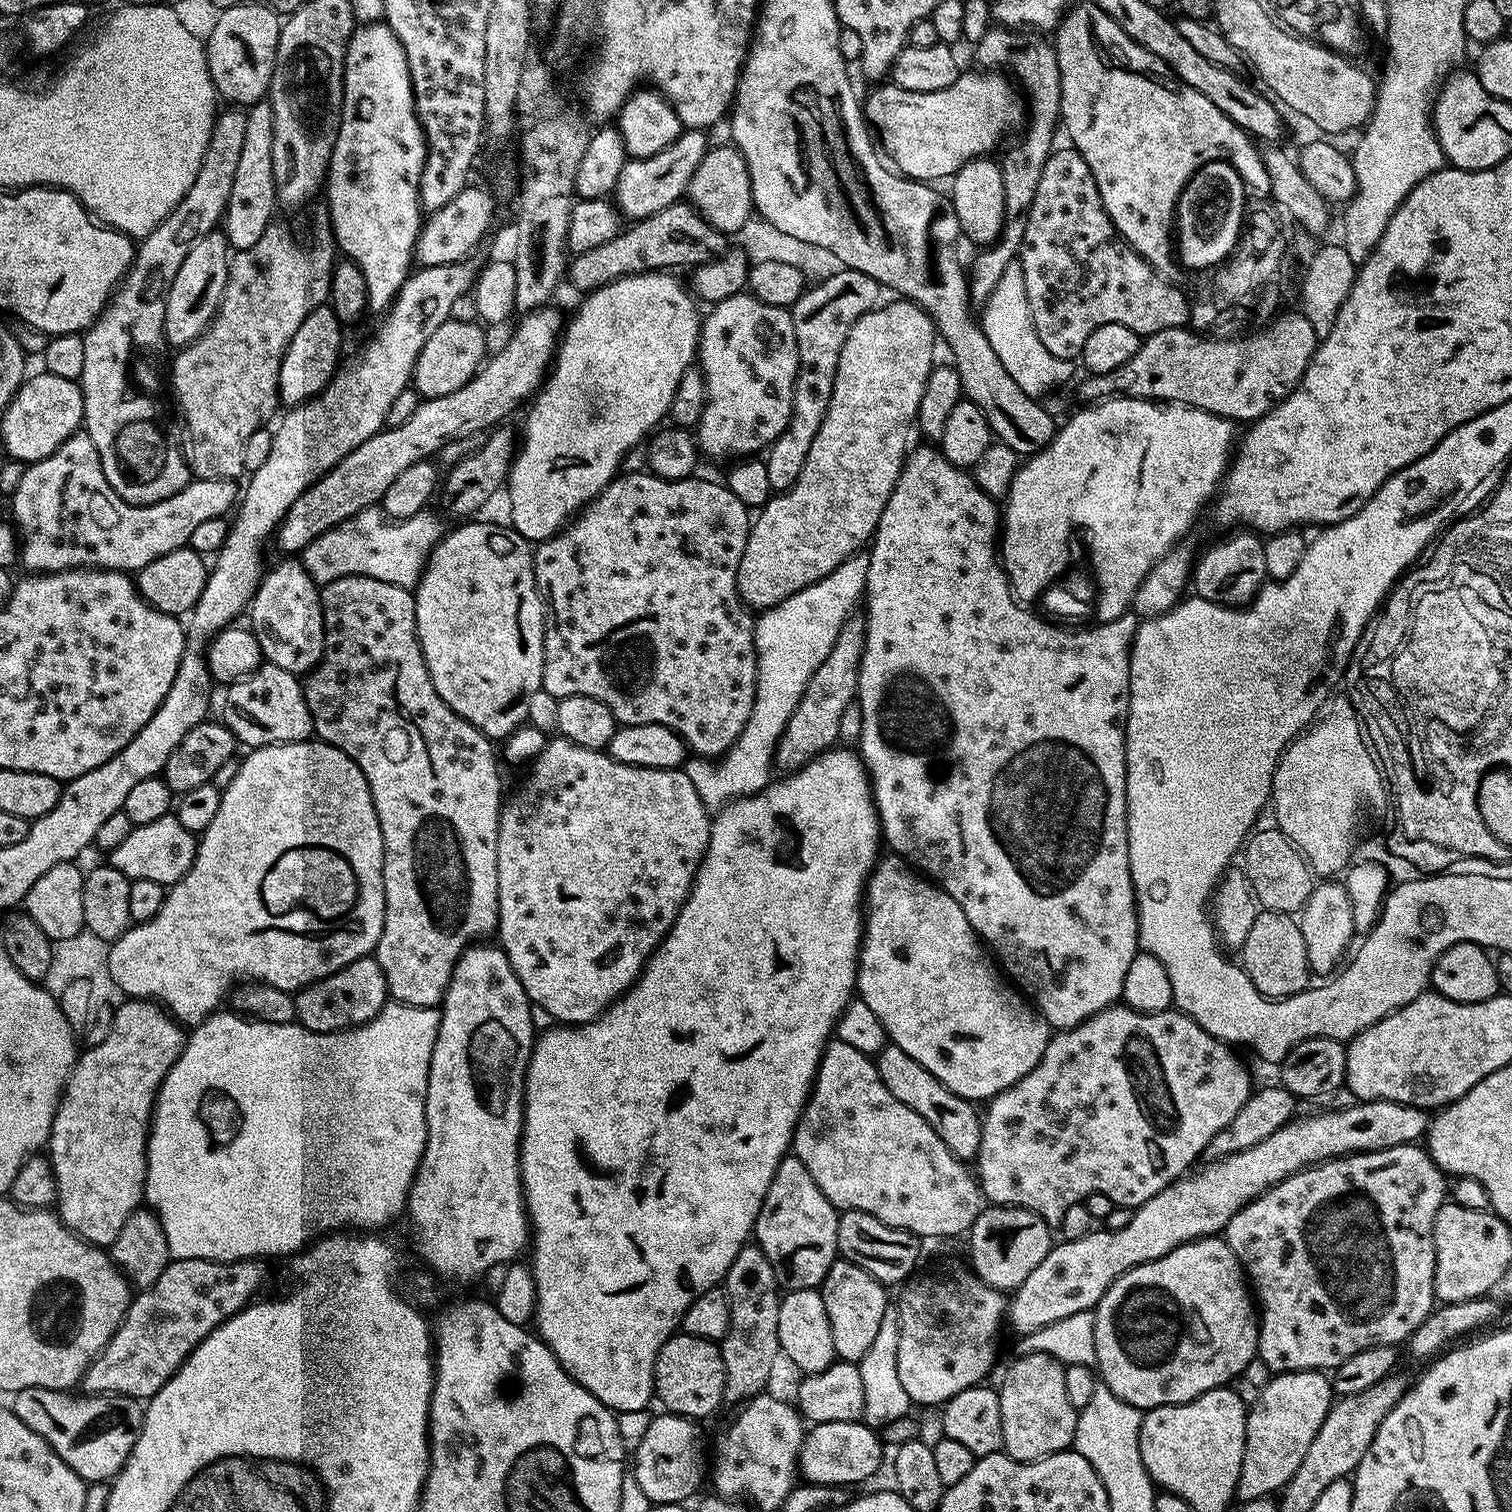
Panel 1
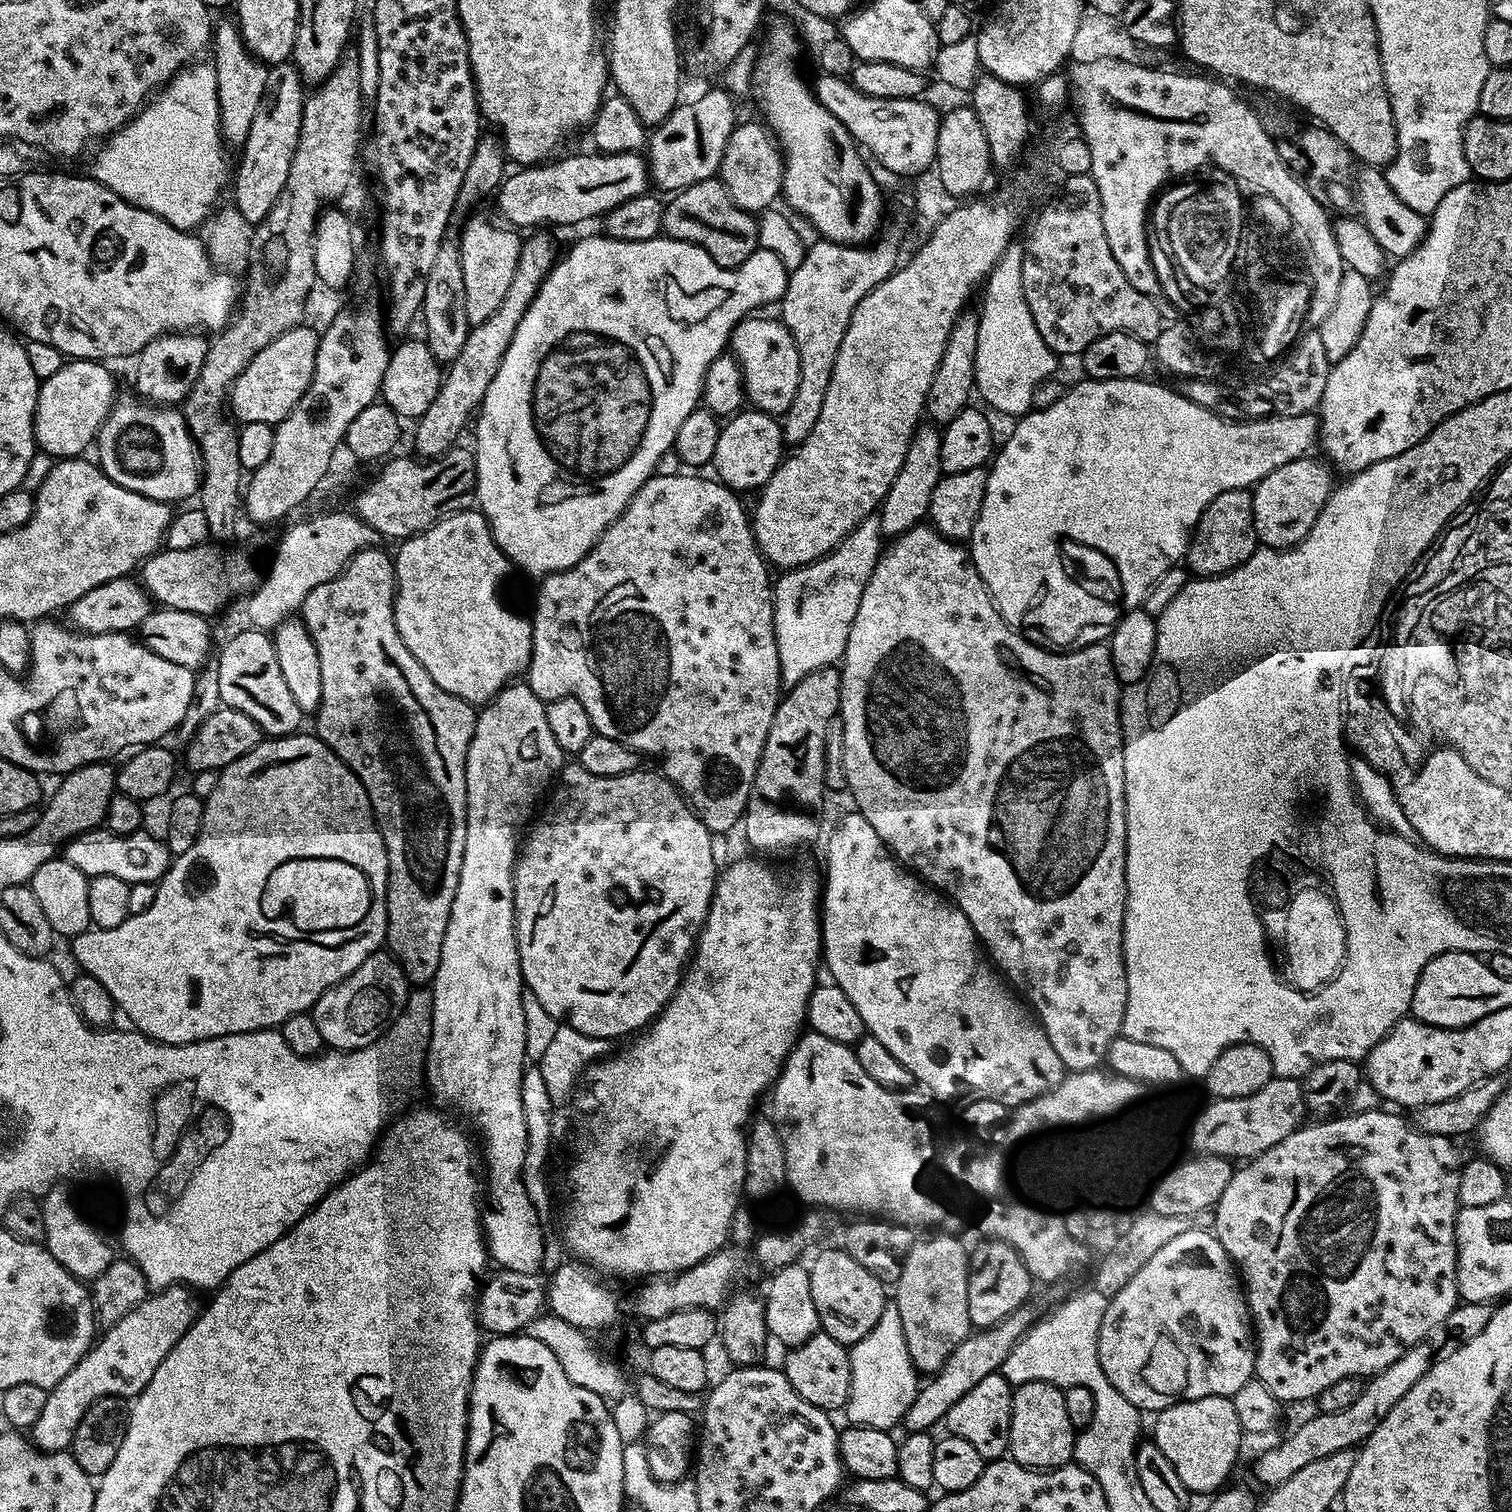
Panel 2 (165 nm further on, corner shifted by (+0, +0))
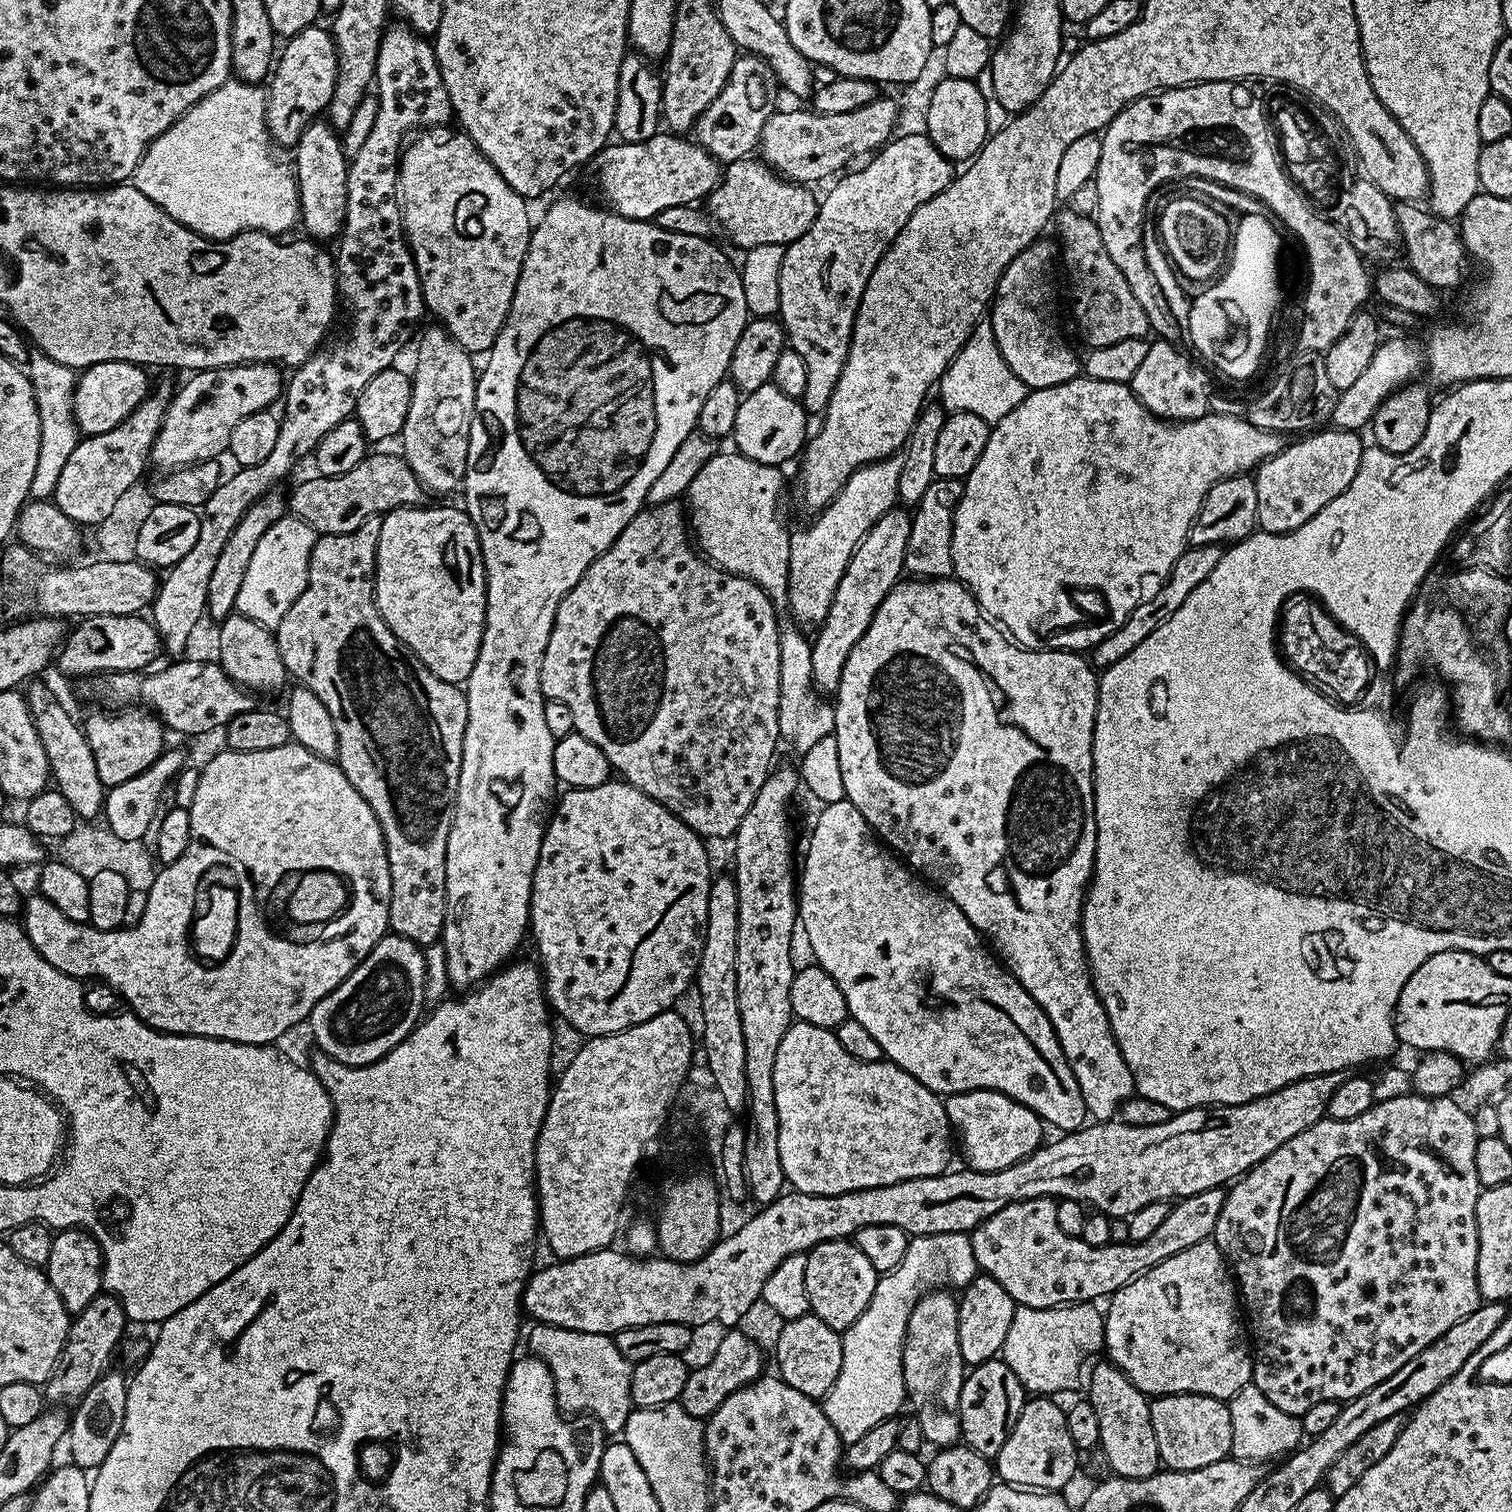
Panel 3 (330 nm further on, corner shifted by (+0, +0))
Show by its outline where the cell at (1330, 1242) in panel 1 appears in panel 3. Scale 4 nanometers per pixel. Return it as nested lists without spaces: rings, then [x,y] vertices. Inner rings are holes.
[[[1409,1094],[1404,1097],[1393,1098],[1390,1101],[1373,1103],[1372,1108],[1366,1110],[1366,1114],[1358,1114],[1358,1118],[1350,1118],[1349,1120],[1333,1120],[1331,1118],[1320,1119],[1316,1124],[1306,1130],[1302,1130],[1296,1137],[1290,1138],[1284,1145],[1274,1150],[1264,1161],[1258,1162],[1249,1172],[1245,1172],[1239,1180],[1235,1181],[1235,1183],[1227,1189],[1225,1204],[1222,1206],[1222,1212],[1219,1214],[1217,1220],[1214,1242],[1219,1246],[1220,1253],[1224,1256],[1224,1259],[1228,1261],[1231,1271],[1234,1273],[1234,1279],[1238,1285],[1238,1292],[1242,1297],[1242,1304],[1246,1309],[1247,1319],[1250,1321],[1250,1336],[1254,1341],[1251,1383],[1256,1384],[1258,1390],[1260,1390],[1262,1394],[1266,1394],[1266,1398],[1270,1398],[1270,1402],[1272,1402],[1274,1406],[1278,1406],[1278,1409],[1285,1411],[1288,1415],[1301,1417],[1306,1410],[1310,1410],[1310,1406],[1314,1406],[1318,1402],[1330,1402],[1331,1400],[1347,1402],[1358,1398],[1362,1394],[1366,1394],[1366,1390],[1378,1386],[1378,1382],[1390,1378],[1390,1374],[1394,1374],[1394,1370],[1399,1370],[1400,1367],[1406,1366],[1406,1362],[1410,1362],[1410,1358],[1414,1358],[1414,1354],[1426,1350],[1426,1346],[1430,1346],[1430,1342],[1442,1338],[1442,1334],[1446,1334],[1446,1330],[1450,1330],[1450,1326],[1454,1326],[1454,1322],[1458,1322],[1462,1318],[1474,1314],[1474,1310],[1480,1308],[1482,1297],[1478,1290],[1478,1274],[1476,1273],[1478,1270],[1478,1226],[1476,1225],[1476,1207],[1478,1206],[1478,1198],[1480,1197],[1482,1189],[1478,1182],[1478,1173],[1474,1170],[1474,1146],[1476,1145],[1477,1139],[1472,1114],[1462,1110],[1460,1105],[1452,1100],[1451,1096],[1421,1096],[1419,1094]]]

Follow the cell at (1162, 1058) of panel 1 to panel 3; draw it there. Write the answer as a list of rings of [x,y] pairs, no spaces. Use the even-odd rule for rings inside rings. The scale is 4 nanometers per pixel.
[[[1034,1198],[1026,1202],[1014,1202],[1010,1206],[1006,1206],[1002,1210],[998,1210],[998,1214],[994,1214],[990,1218],[986,1218],[980,1225],[973,1228],[970,1233],[970,1256],[976,1259],[976,1264],[981,1273],[986,1276],[993,1276],[998,1282],[1002,1282],[1002,1286],[1006,1290],[1006,1294],[1010,1294],[1010,1298],[1016,1301],[1017,1305],[1022,1308],[1062,1308],[1070,1304],[1083,1304],[1085,1302],[1099,1301],[1099,1296],[1103,1298],[1111,1297],[1114,1288],[1108,1285],[1108,1280],[1116,1280],[1114,1282],[1116,1288],[1126,1286],[1130,1281],[1136,1279],[1136,1268],[1124,1268],[1124,1260],[1136,1260],[1136,1256],[1132,1256],[1132,1248],[1117,1248],[1114,1243],[1107,1243],[1102,1248],[1095,1248],[1081,1240],[1078,1236],[1067,1236],[1062,1234],[1062,1230],[1058,1230],[1058,1214],[1056,1213],[1057,1201],[1052,1198]]]

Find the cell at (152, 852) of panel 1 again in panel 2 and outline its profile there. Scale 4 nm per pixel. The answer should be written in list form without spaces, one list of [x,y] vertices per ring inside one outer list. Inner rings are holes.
[[[107,827],[91,828],[88,832],[78,834],[63,845],[62,858],[82,870],[86,877],[109,876],[122,878],[129,886],[134,884],[156,884],[168,873],[170,853],[163,839],[151,836],[145,830],[119,836],[108,831]]]

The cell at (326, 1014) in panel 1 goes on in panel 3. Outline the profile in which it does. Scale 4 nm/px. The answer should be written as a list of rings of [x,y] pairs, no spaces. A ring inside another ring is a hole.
[[[385,934],[371,954],[310,1010],[315,1047],[338,1062],[353,1066],[381,1060],[411,1034],[421,1019],[426,1008],[427,984],[424,948],[401,936]]]

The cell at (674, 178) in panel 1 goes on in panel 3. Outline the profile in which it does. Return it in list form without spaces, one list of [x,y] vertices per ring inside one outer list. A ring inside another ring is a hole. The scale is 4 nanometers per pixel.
[[[753,54],[737,55],[726,86],[722,86],[718,98],[714,98],[714,102],[710,102],[710,106],[706,106],[706,110],[702,110],[696,119],[695,143],[702,145],[715,160],[725,165],[751,157],[757,151],[762,126],[766,126],[777,107],[776,92],[776,75],[762,57]]]

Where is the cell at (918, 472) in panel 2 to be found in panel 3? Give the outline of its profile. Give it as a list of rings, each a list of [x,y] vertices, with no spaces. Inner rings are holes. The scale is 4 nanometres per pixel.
[[[907,507],[891,508],[862,538],[862,542],[854,550],[846,570],[842,574],[842,582],[838,582],[838,590],[834,592],[834,602],[830,602],[830,610],[823,624],[819,625],[817,636],[812,640],[812,658],[814,662],[813,684],[821,693],[835,693],[838,682],[842,678],[842,666],[846,666],[846,658],[850,658],[850,650],[866,634],[878,606],[890,590],[899,584],[905,575],[904,559],[906,558],[906,542],[910,542],[910,526],[912,512]]]

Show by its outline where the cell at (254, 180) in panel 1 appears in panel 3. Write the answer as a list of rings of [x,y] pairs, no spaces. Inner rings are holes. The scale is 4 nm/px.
[[[313,26],[303,28],[298,34],[287,37],[288,44],[279,49],[278,59],[270,73],[270,79],[266,84],[266,122],[268,123],[268,135],[277,145],[288,144],[295,146],[302,130],[312,122],[320,113],[327,109],[330,98],[334,94],[336,85],[336,43],[332,40],[332,33],[327,27]]]

